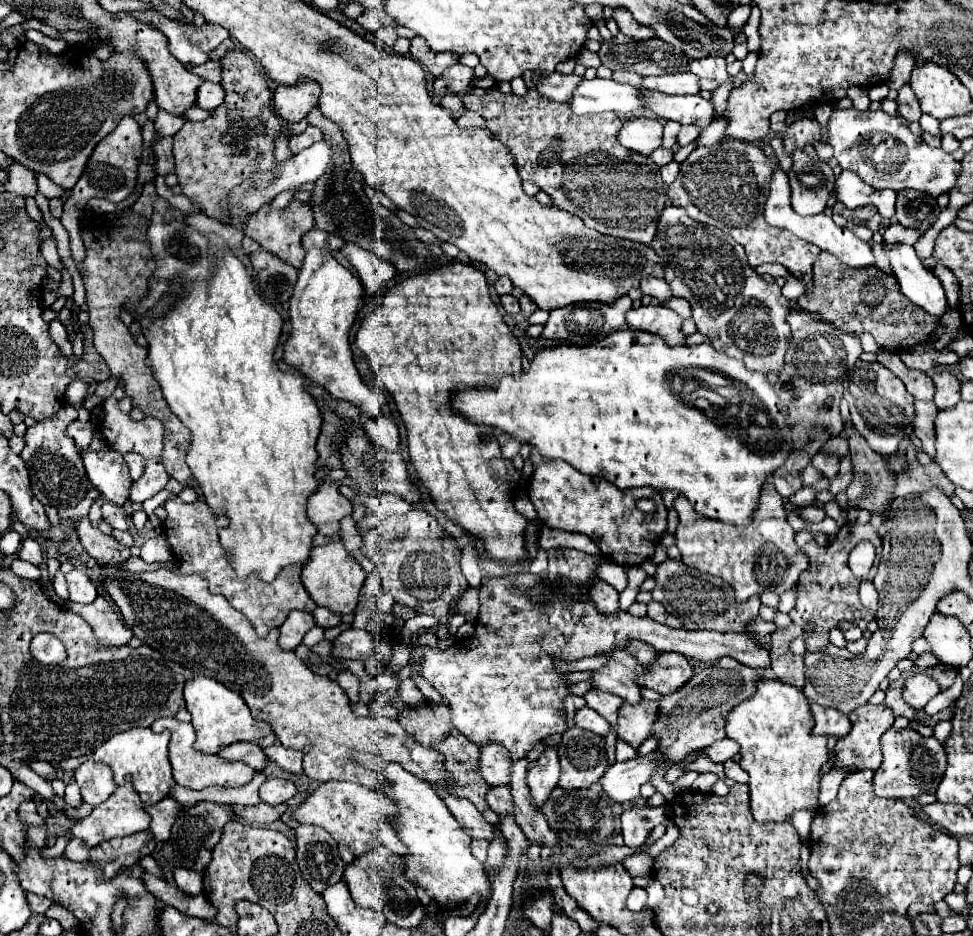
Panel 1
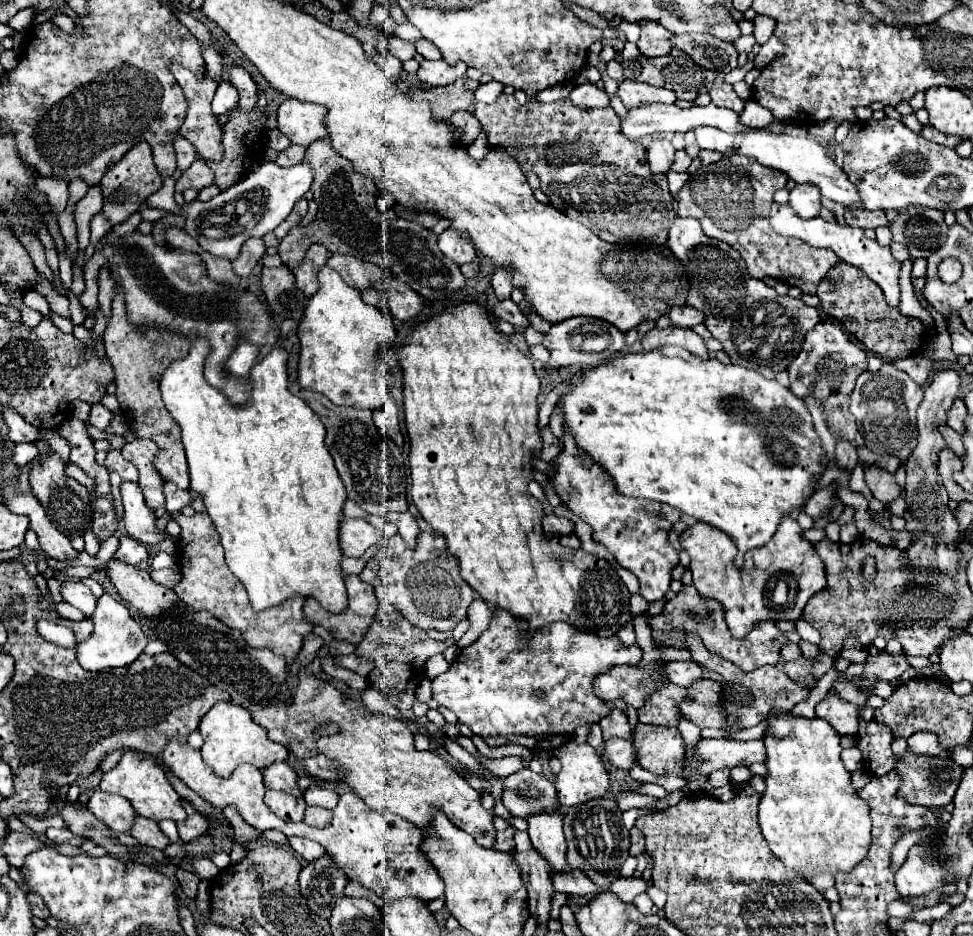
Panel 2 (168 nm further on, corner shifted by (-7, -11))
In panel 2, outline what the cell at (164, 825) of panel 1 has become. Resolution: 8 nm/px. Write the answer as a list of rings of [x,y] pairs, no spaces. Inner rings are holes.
[[[188,801],[184,803],[184,811],[188,813],[188,819],[184,823],[178,823],[178,833],[182,841],[192,841],[196,837],[200,837],[202,833],[206,833],[208,829],[208,817],[204,817],[200,811],[196,811]]]

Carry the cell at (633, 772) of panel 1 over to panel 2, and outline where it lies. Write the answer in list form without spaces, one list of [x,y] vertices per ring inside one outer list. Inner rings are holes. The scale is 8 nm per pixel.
[[[728,737],[702,739],[696,745],[694,755],[686,759],[684,775],[690,769],[698,769],[702,775],[710,775],[712,771],[724,767],[752,765],[764,761],[766,761],[766,749],[762,747],[762,739],[756,741],[734,741]]]

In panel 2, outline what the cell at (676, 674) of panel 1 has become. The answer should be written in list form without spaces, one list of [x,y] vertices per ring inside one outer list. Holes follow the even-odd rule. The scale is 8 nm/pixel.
[[[702,679],[688,687],[690,701],[680,703],[680,709],[688,721],[700,729],[722,729],[726,731],[726,711],[722,707],[722,685],[710,679]]]

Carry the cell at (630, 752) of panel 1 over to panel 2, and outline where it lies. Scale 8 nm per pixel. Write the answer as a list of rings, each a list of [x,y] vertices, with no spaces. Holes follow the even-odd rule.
[[[614,709],[610,715],[606,715],[606,717],[600,721],[600,727],[602,727],[604,739],[617,736],[624,740],[633,740],[628,719],[626,719],[624,711],[620,711],[620,709]]]

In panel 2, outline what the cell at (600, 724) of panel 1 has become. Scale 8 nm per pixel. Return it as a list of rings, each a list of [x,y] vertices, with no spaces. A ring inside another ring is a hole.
[[[608,739],[604,743],[606,759],[612,763],[616,769],[630,769],[636,759],[638,759],[638,749],[634,747],[634,741],[624,741],[624,739]]]

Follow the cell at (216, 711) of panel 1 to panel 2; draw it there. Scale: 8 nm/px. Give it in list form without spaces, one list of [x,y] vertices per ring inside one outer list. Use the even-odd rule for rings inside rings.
[[[216,703],[204,715],[198,731],[204,737],[202,759],[216,771],[216,775],[226,777],[226,779],[234,773],[234,767],[238,767],[242,763],[250,763],[258,769],[266,769],[268,765],[276,763],[276,761],[288,759],[286,747],[270,741],[266,735],[266,729],[252,721],[250,711],[246,711],[244,707],[234,705],[234,703]]]

